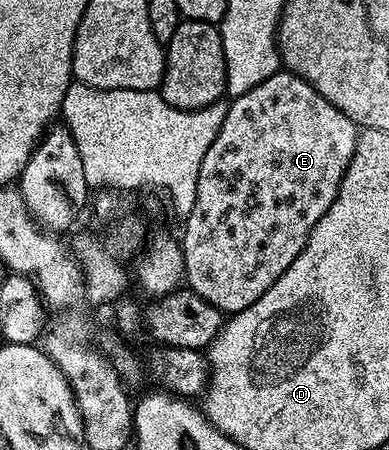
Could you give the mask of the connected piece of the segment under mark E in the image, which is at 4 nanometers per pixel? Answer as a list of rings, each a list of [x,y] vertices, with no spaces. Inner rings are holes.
[[[281,70],[276,72],[266,82],[258,82],[254,90],[246,90],[246,94],[235,97],[228,105],[226,122],[222,122],[222,130],[218,130],[218,138],[210,142],[210,150],[206,150],[206,158],[202,158],[202,170],[198,170],[198,194],[194,198],[194,210],[183,221],[184,236],[182,235],[182,247],[184,249],[184,279],[187,287],[191,288],[194,294],[198,294],[210,306],[214,306],[218,311],[225,314],[241,312],[246,310],[246,306],[254,306],[282,274],[286,274],[286,266],[302,254],[306,246],[306,238],[310,238],[310,230],[318,226],[318,218],[330,210],[338,190],[342,186],[342,178],[346,174],[346,166],[350,166],[350,158],[354,158],[356,153],[356,137],[358,135],[358,125],[338,106],[326,102],[310,82],[306,82],[301,76],[294,75],[293,72]]]

